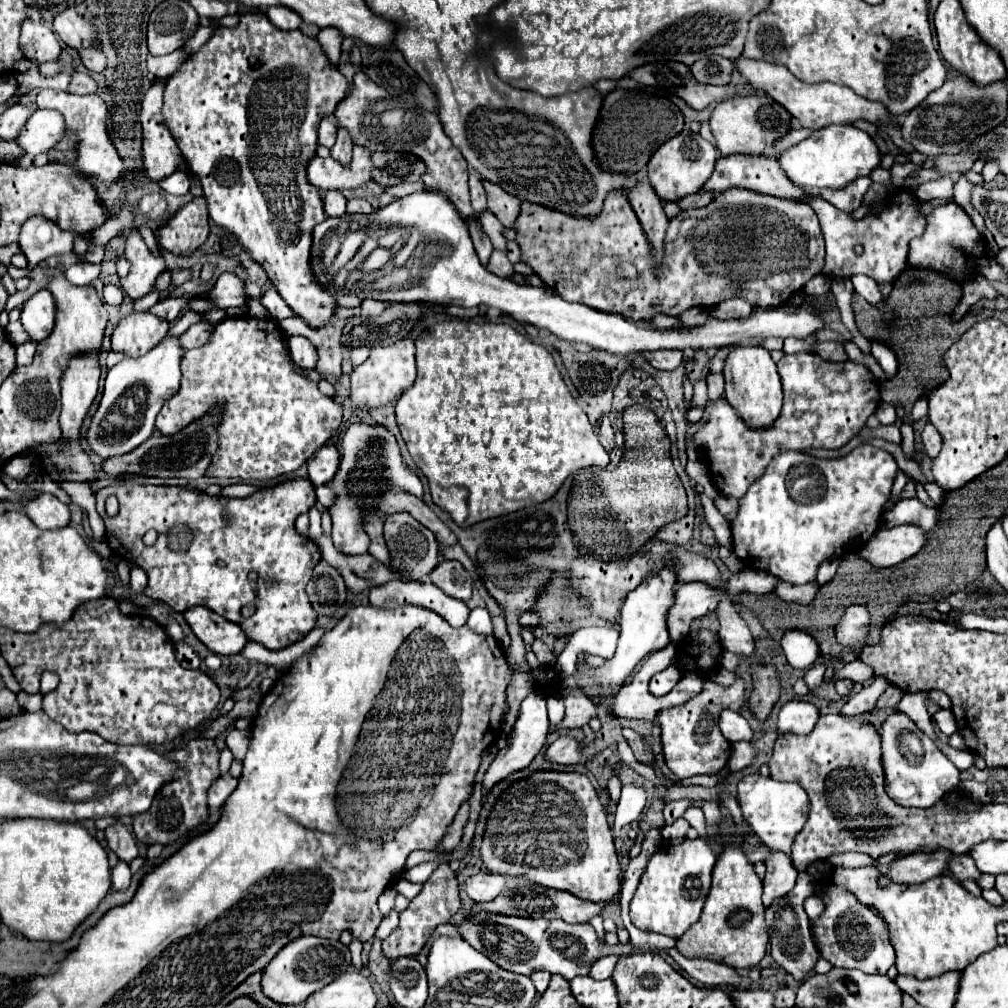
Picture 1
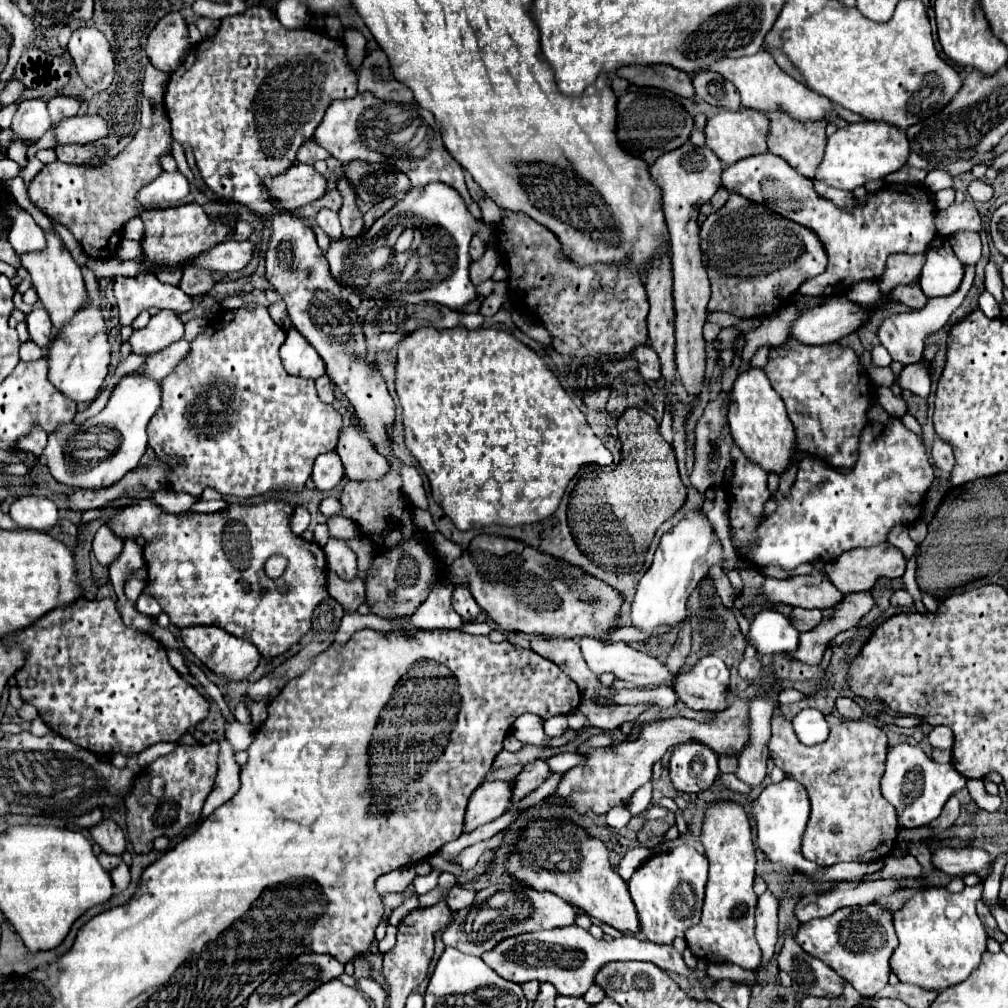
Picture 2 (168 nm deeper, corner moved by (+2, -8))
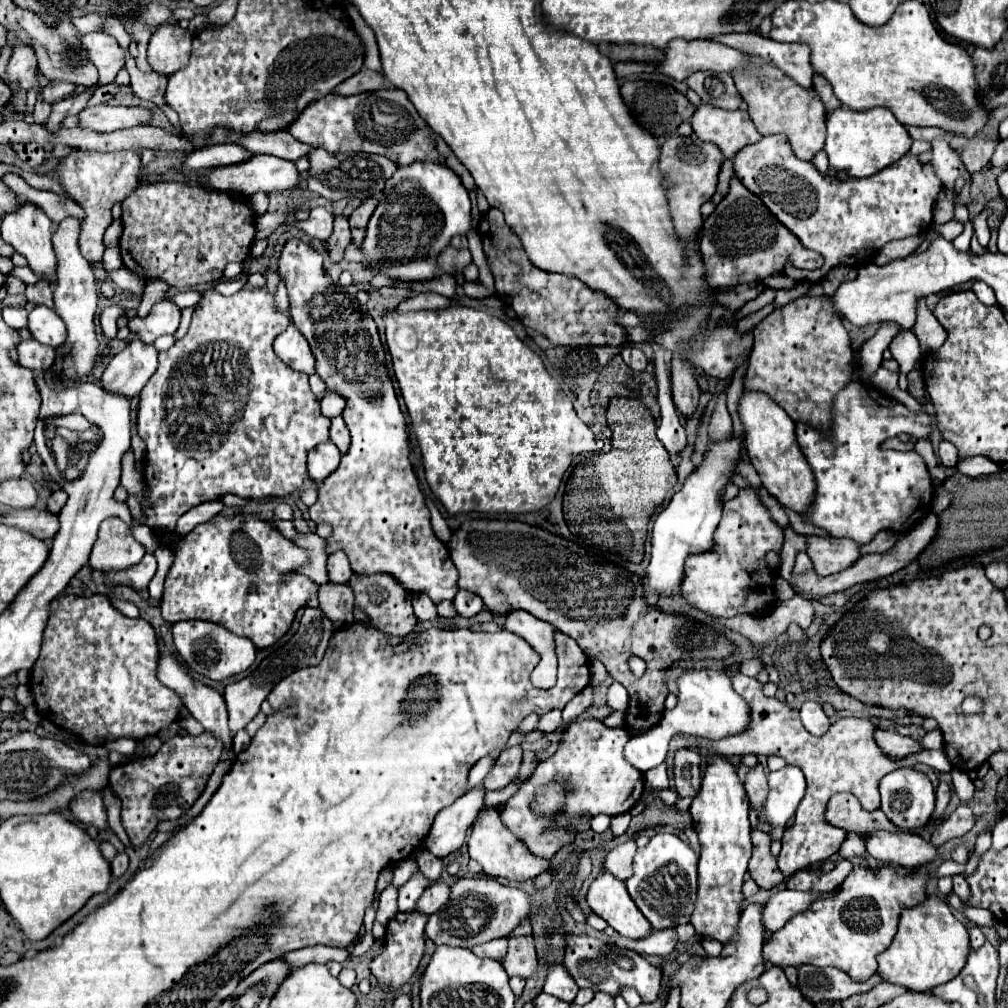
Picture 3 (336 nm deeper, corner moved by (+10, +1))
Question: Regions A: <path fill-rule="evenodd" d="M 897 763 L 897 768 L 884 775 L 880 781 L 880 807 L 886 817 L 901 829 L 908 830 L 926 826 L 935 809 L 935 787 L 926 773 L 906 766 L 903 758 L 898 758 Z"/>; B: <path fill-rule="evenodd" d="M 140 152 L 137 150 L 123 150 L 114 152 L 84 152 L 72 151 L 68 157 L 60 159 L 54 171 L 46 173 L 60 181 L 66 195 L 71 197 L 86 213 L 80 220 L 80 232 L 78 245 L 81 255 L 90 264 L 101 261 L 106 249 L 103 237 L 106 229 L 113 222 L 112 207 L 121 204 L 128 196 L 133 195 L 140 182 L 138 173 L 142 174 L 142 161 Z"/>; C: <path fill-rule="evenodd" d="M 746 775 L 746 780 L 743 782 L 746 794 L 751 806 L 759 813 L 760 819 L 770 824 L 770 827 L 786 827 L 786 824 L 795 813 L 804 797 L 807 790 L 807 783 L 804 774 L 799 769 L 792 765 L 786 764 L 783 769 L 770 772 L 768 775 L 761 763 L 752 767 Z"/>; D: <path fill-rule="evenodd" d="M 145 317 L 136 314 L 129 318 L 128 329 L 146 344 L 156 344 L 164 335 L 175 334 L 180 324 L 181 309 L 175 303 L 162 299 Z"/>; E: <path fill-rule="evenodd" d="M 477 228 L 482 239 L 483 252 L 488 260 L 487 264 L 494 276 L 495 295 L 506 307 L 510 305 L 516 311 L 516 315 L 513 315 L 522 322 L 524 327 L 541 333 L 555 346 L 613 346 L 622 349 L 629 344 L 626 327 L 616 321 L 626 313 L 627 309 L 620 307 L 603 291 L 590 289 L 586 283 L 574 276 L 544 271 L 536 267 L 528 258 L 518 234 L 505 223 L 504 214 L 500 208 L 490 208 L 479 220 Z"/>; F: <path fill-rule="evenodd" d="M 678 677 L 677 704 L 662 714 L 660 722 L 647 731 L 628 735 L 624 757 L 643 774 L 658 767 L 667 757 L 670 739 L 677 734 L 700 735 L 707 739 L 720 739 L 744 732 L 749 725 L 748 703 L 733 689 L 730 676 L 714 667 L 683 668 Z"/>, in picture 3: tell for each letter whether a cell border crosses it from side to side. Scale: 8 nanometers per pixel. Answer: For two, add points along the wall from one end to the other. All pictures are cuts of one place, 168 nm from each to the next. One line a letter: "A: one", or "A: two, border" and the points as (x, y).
A: one
B: one
C: two, border (767, 775), (768, 790), (759, 813)
D: one
E: one
F: one

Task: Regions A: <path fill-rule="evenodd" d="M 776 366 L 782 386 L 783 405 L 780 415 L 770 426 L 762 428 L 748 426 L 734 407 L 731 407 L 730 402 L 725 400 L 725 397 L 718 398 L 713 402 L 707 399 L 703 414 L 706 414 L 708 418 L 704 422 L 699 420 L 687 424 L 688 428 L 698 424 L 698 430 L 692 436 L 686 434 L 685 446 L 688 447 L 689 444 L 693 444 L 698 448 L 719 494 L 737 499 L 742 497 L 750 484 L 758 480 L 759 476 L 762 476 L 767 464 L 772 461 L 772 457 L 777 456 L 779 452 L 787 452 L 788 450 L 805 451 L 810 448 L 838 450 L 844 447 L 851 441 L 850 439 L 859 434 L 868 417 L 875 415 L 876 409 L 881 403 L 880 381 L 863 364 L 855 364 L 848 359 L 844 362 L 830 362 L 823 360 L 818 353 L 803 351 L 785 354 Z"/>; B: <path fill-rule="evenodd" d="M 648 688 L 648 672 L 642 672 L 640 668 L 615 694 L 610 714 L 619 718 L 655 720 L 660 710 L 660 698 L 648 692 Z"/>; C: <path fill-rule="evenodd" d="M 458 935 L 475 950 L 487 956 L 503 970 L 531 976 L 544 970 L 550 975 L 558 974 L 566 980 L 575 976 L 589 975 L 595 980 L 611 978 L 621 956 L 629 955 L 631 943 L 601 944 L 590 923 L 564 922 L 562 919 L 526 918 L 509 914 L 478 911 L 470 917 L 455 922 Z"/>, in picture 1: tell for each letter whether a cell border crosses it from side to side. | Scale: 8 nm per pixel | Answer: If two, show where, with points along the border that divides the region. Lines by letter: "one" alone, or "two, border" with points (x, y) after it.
A: one
B: one
C: two, border (620, 956), (616, 953), (601, 956), (590, 967), (589, 974)

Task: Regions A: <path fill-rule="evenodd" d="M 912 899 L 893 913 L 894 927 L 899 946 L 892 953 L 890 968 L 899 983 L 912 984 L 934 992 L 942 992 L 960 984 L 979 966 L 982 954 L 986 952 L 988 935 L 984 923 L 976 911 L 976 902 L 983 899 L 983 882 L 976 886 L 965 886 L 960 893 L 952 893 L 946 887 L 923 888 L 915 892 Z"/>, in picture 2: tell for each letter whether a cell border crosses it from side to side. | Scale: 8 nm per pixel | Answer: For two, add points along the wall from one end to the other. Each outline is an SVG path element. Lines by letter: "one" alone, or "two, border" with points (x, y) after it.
A: one

